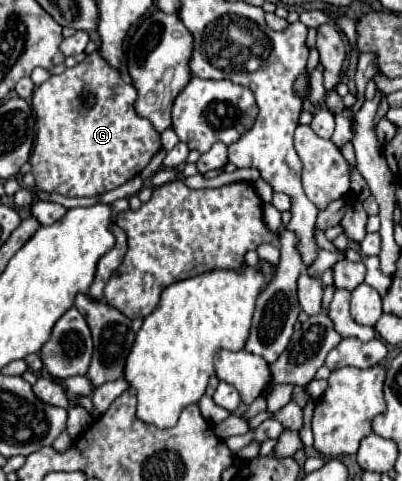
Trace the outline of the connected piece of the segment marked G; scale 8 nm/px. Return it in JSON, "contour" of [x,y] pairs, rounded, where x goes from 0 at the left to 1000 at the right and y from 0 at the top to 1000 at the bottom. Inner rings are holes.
{"contour":[[[244,110],[95,177],[80,198],[95,277],[75,322],[90,397],[229,410],[338,368],[398,310],[398,277],[338,235],[338,206],[338,181],[313,177]]]}

